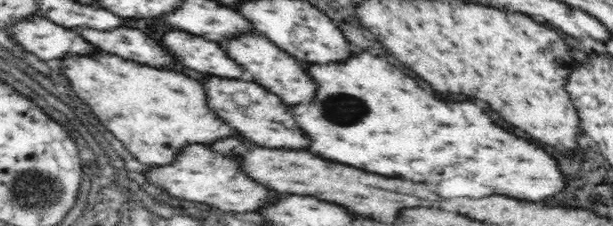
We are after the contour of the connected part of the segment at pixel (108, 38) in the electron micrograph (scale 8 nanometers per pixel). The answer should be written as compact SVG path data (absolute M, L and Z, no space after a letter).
M120 26L116 30L92 30L92 28L82 28L80 30L82 38L88 40L90 44L110 52L118 54L120 58L134 60L140 64L150 64L156 68L170 68L176 57L170 56L170 52L164 52L160 44L150 40L142 30Z

